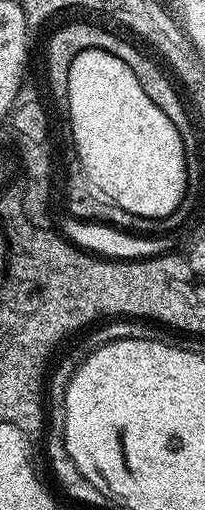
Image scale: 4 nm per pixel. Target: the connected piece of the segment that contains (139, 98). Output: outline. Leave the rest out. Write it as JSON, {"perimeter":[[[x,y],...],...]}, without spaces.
{"perimeter":[[[105,50],[78,52],[70,64],[66,99],[68,98],[68,122],[72,125],[71,145],[76,147],[80,166],[88,182],[105,199],[135,216],[168,218],[182,206],[188,188],[187,164],[184,144],[178,128],[170,124],[166,112],[138,84],[138,76],[130,72],[118,56]]]}

